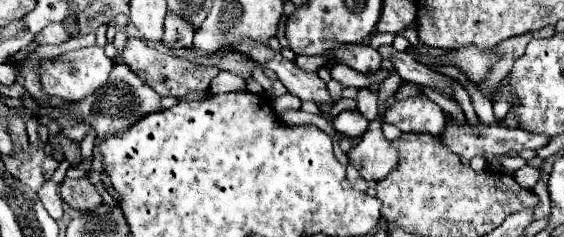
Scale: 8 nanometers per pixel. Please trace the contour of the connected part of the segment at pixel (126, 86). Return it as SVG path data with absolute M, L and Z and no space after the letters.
M124 63L122 65L114 65L112 73L110 73L110 79L104 87L100 87L100 91L94 91L88 99L82 99L80 103L72 103L68 107L58 107L62 111L66 111L68 115L72 115L74 119L78 121L84 121L84 123L90 123L94 129L96 129L96 151L94 151L94 161L92 161L92 169L90 169L90 175L88 177L94 187L100 191L102 195L102 201L108 203L108 205L116 205L116 201L106 193L106 189L100 185L100 177L98 177L98 167L102 167L100 163L100 153L98 153L98 145L106 139L106 137L112 137L116 133L124 133L128 131L128 127L132 127L136 121L140 121L144 115L150 115L150 113L156 113L156 111L164 111L162 109L162 97L152 91L152 87L148 87L144 81L140 81Z

